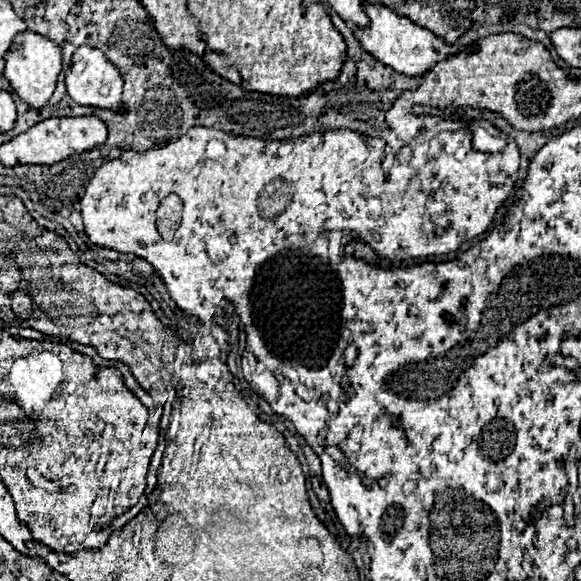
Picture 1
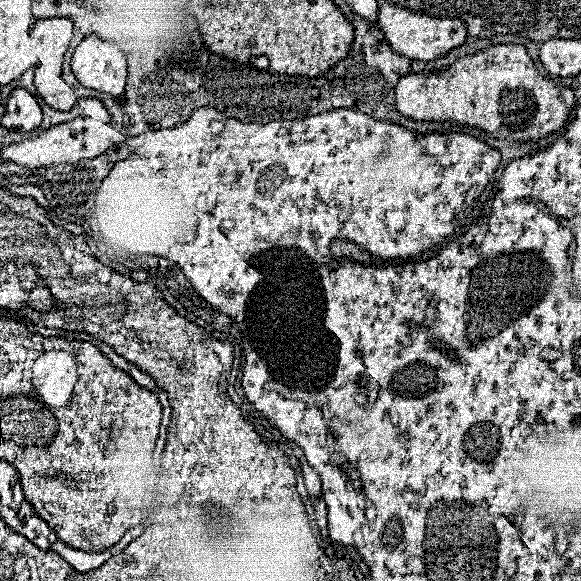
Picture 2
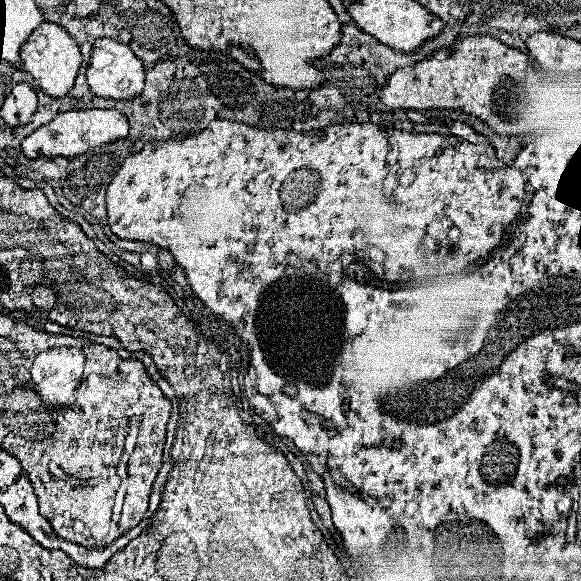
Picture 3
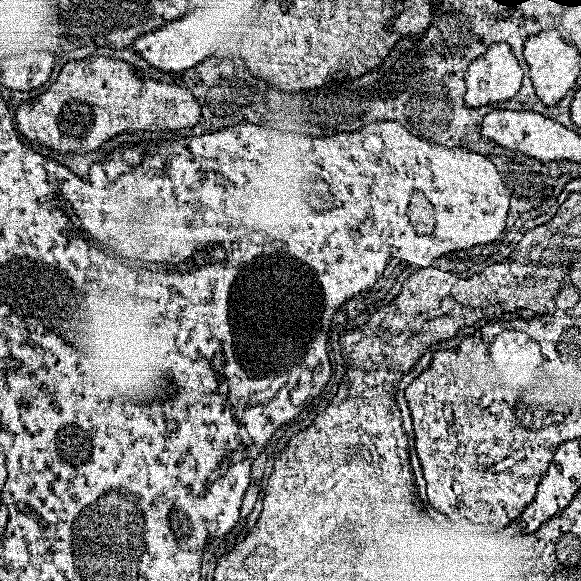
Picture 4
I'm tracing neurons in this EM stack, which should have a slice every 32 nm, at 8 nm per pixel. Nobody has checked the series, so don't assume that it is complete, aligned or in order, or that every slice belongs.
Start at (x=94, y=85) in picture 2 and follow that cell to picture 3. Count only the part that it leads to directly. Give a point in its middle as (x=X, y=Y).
(x=115, y=73)

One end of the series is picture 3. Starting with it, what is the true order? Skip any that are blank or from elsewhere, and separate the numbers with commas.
3, 1, 4, 2

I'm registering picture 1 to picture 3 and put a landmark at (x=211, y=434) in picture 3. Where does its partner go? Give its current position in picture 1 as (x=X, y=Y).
(x=208, y=414)

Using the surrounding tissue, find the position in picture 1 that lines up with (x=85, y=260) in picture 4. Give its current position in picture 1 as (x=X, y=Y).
(x=487, y=254)

